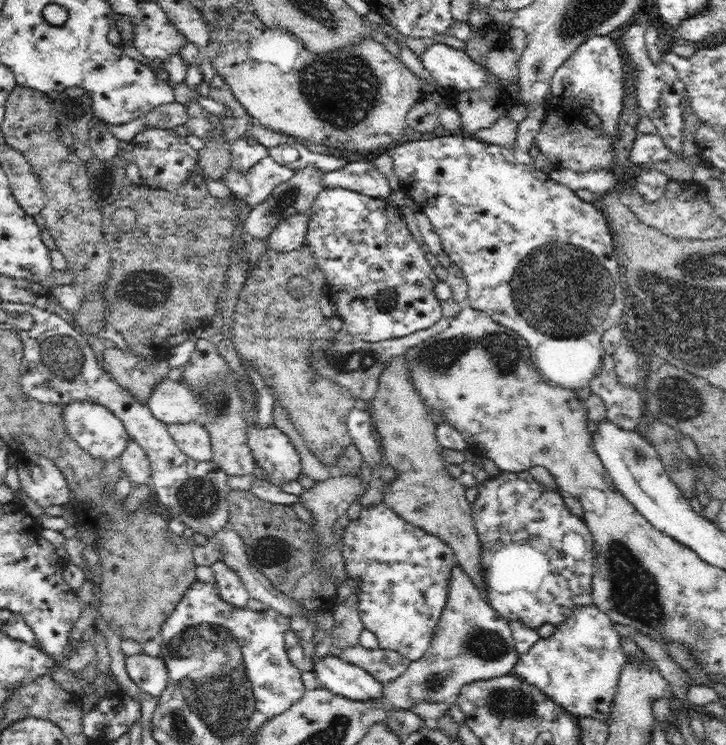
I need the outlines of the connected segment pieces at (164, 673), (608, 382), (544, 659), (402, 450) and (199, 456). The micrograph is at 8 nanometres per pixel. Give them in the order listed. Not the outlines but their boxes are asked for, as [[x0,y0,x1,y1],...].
[[125,652,169,697],[590,354,644,431],[514,603,627,720],[370,356,485,592],[166,422,213,462]]

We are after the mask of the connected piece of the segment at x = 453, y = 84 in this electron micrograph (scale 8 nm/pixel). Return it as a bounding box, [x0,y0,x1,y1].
[418,42,486,92]

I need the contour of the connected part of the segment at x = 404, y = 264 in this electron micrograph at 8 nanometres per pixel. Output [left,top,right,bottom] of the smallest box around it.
[305,187,441,342]

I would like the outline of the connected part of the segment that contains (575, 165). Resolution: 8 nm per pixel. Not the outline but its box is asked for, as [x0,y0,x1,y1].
[535,104,614,173]

